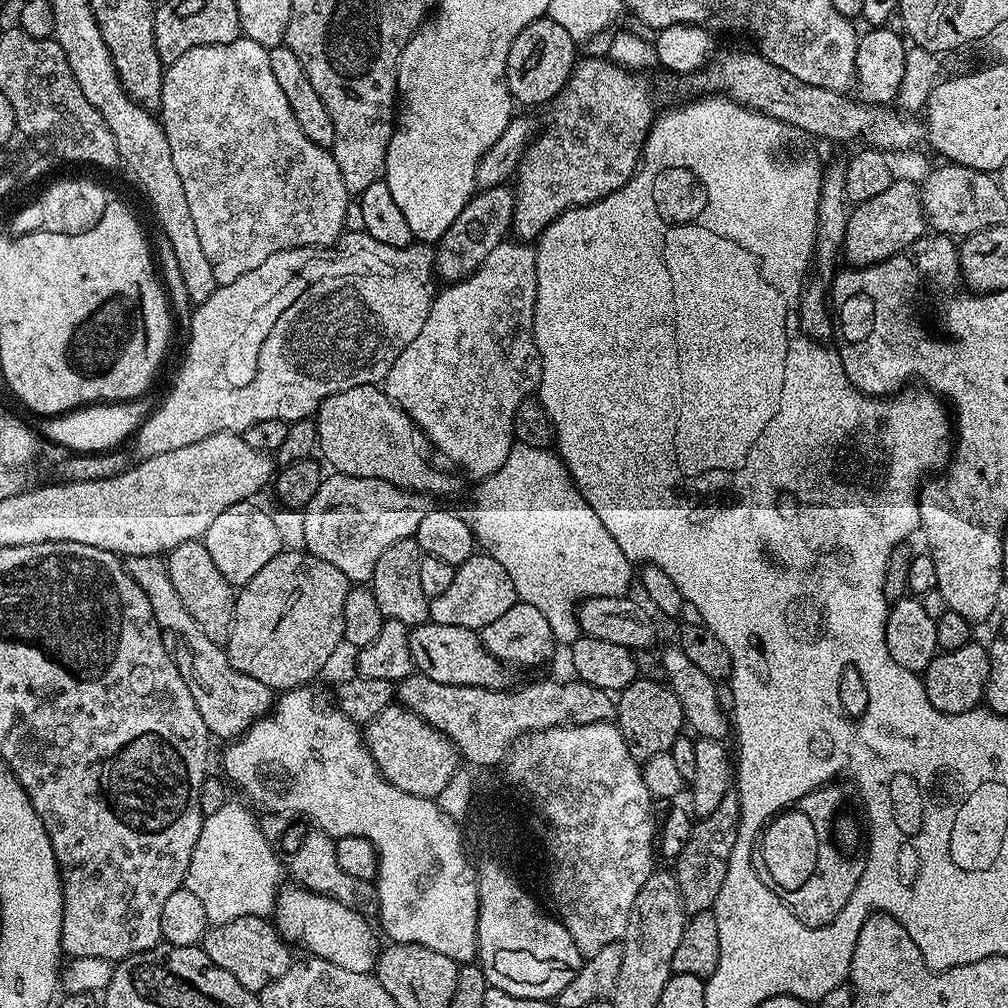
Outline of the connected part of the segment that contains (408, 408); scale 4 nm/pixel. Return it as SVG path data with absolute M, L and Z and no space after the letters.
M512 238L505 239L503 244L494 246L494 250L490 250L486 262L482 262L482 266L478 266L476 272L465 278L465 280L449 283L445 288L448 289L445 292L443 289L433 299L432 309L426 318L425 324L422 325L418 338L414 338L414 342L410 342L410 346L406 346L406 350L402 350L402 354L398 354L394 366L390 366L390 374L382 381L382 387L386 395L411 420L419 424L420 429L428 437L428 443L432 445L439 455L441 452L450 463L457 464L460 468L465 468L470 475L476 476L475 478L483 478L494 474L494 470L498 470L498 466L502 466L502 462L506 462L514 443L512 435L514 410L518 410L518 402L529 399L539 389L540 379L542 378L542 362L540 361L538 346L532 329L534 306L536 305L536 249L528 242L517 242Z

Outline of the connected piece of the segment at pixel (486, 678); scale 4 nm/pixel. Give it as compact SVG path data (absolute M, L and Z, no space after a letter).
M429 622L415 625L409 631L408 637L413 669L421 676L434 678L434 682L498 689L503 689L509 683L507 682L509 669L501 664L498 658L494 658L494 654L486 650L486 646L480 641L479 631Z

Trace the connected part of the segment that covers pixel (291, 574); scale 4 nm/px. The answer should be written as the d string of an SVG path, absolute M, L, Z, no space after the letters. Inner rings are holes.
M281 550L236 592L236 609L226 641L228 661L234 670L258 678L258 682L273 690L311 685L344 639L343 607L349 589L350 581L338 566L330 566L330 562L307 550Z

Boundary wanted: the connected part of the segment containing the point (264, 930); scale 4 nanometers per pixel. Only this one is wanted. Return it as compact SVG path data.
M243 916L234 918L234 922L211 925L204 933L202 947L214 966L222 966L222 970L234 974L246 990L257 994L276 978L282 978L294 963L293 949L288 941L281 938L275 923L263 916Z

